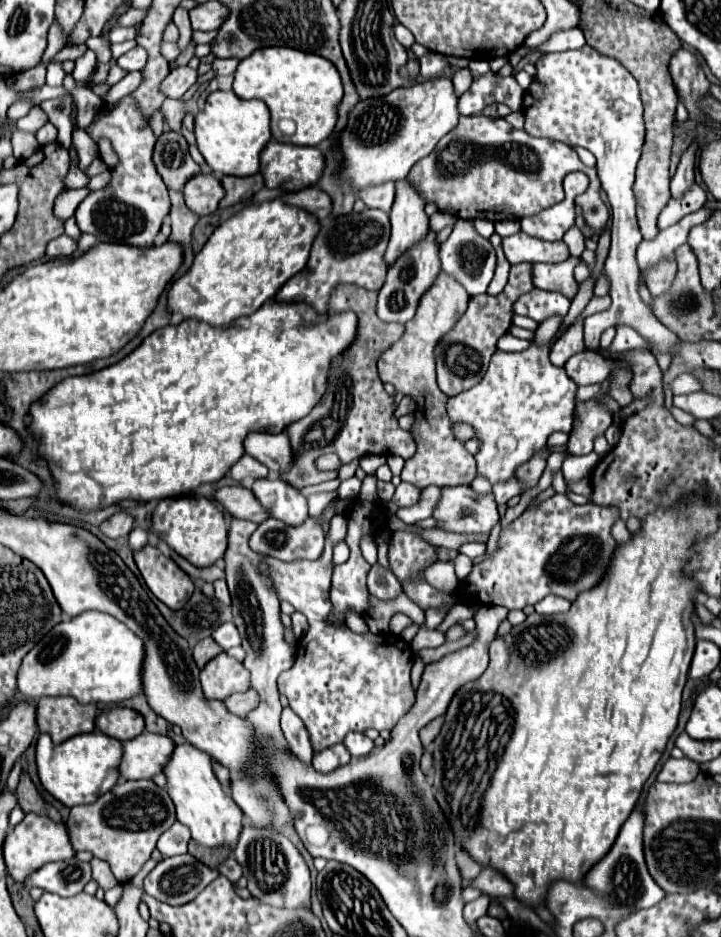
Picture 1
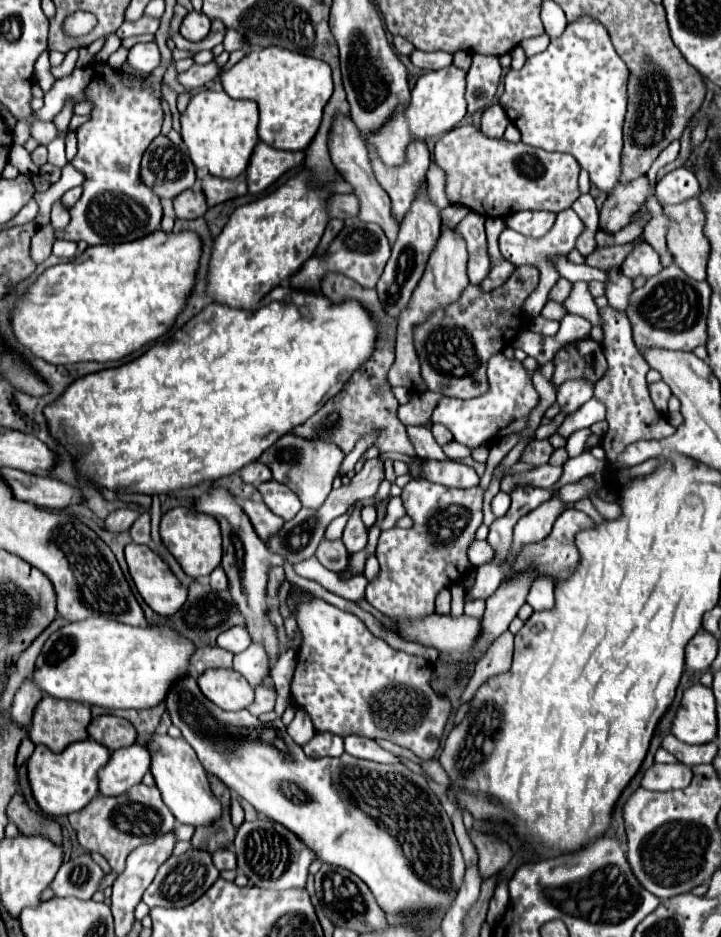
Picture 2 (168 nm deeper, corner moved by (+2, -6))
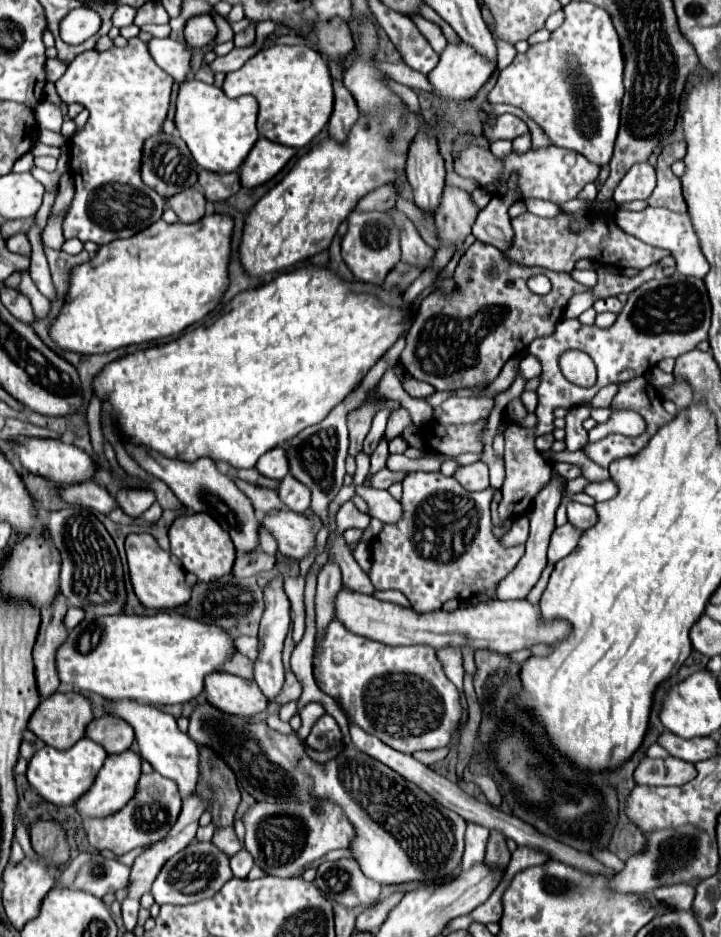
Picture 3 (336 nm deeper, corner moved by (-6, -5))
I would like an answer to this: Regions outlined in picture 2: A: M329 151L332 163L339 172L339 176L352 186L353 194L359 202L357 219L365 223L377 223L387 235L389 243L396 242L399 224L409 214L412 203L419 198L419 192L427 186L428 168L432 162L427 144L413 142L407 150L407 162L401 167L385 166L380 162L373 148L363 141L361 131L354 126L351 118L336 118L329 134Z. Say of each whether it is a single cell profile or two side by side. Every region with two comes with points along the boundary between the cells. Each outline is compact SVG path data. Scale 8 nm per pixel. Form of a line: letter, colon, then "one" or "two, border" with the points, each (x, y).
A: two, border (367, 146), (375, 179), (389, 196), (391, 216), (398, 224)

